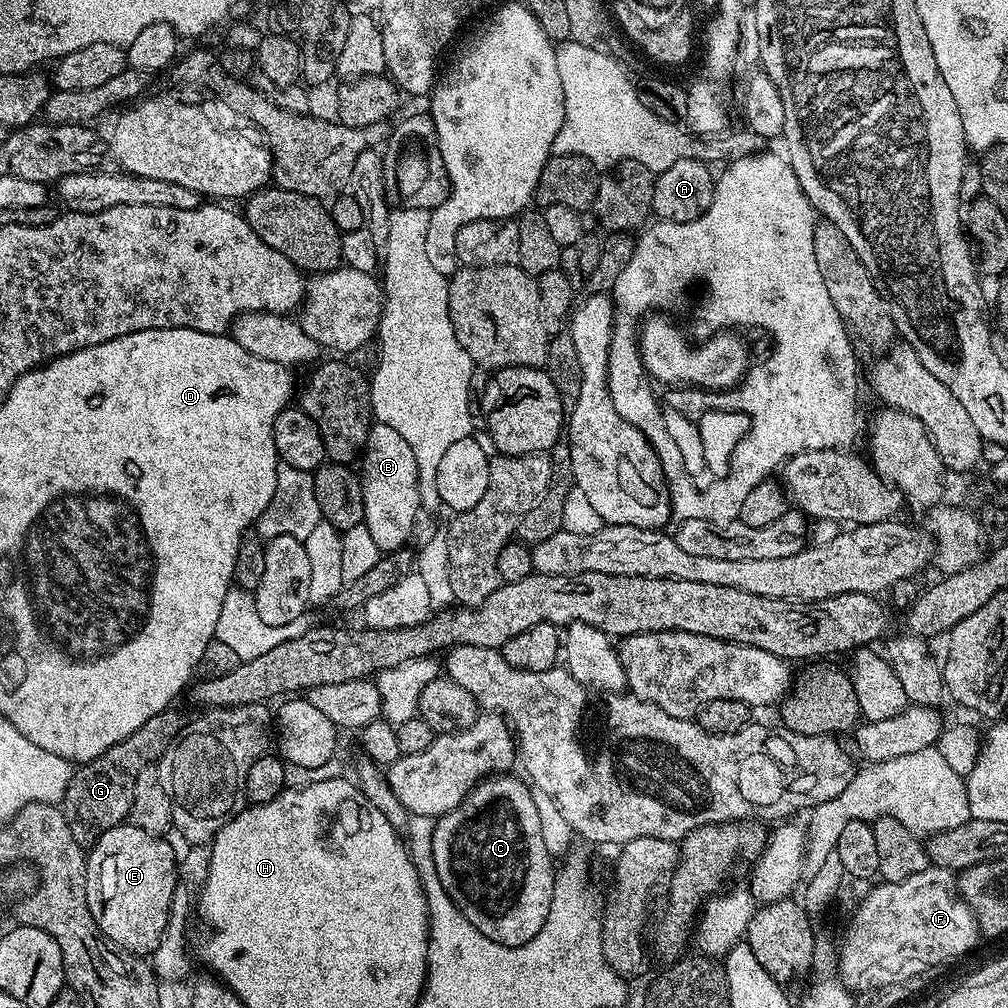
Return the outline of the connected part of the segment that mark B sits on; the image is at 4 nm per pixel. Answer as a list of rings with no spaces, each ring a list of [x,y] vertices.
[[[373,423],[368,431],[368,437],[364,443],[362,461],[364,460],[364,472],[360,476],[362,486],[362,502],[364,503],[364,525],[366,530],[378,542],[381,553],[396,552],[405,547],[412,536],[412,527],[416,524],[416,515],[421,515],[420,495],[418,494],[418,462],[414,462],[414,452],[406,443],[406,438],[394,430],[394,426]]]

